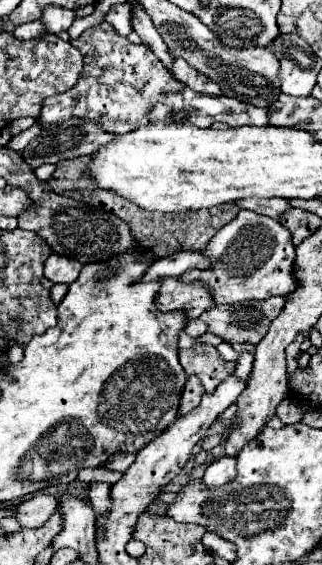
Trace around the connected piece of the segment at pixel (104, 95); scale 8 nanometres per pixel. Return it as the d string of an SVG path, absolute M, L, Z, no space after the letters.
M106 21L86 29L72 41L72 45L76 45L82 53L82 77L74 89L42 101L42 113L38 117L40 123L62 123L72 117L92 119L102 127L102 131L116 135L124 135L140 125L158 121L178 125L192 123L196 127L210 127L214 121L222 121L230 127L268 125L268 109L246 105L224 95L210 97L194 93L190 87L176 81L146 45L132 45L126 37L118 37L114 27Z

